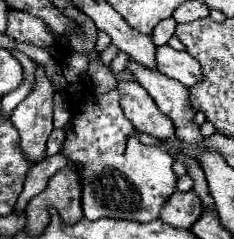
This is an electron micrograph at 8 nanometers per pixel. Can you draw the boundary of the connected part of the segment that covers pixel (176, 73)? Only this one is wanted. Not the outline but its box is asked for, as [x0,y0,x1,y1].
[156,45,202,87]

